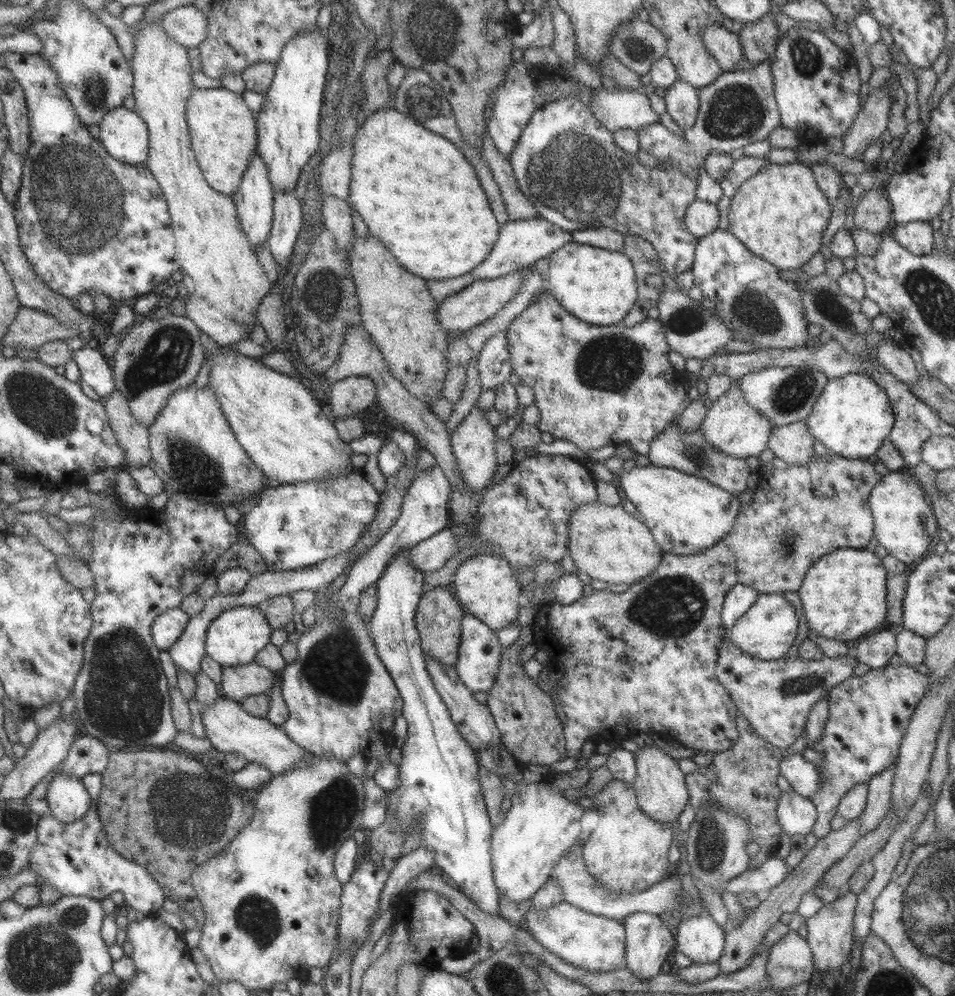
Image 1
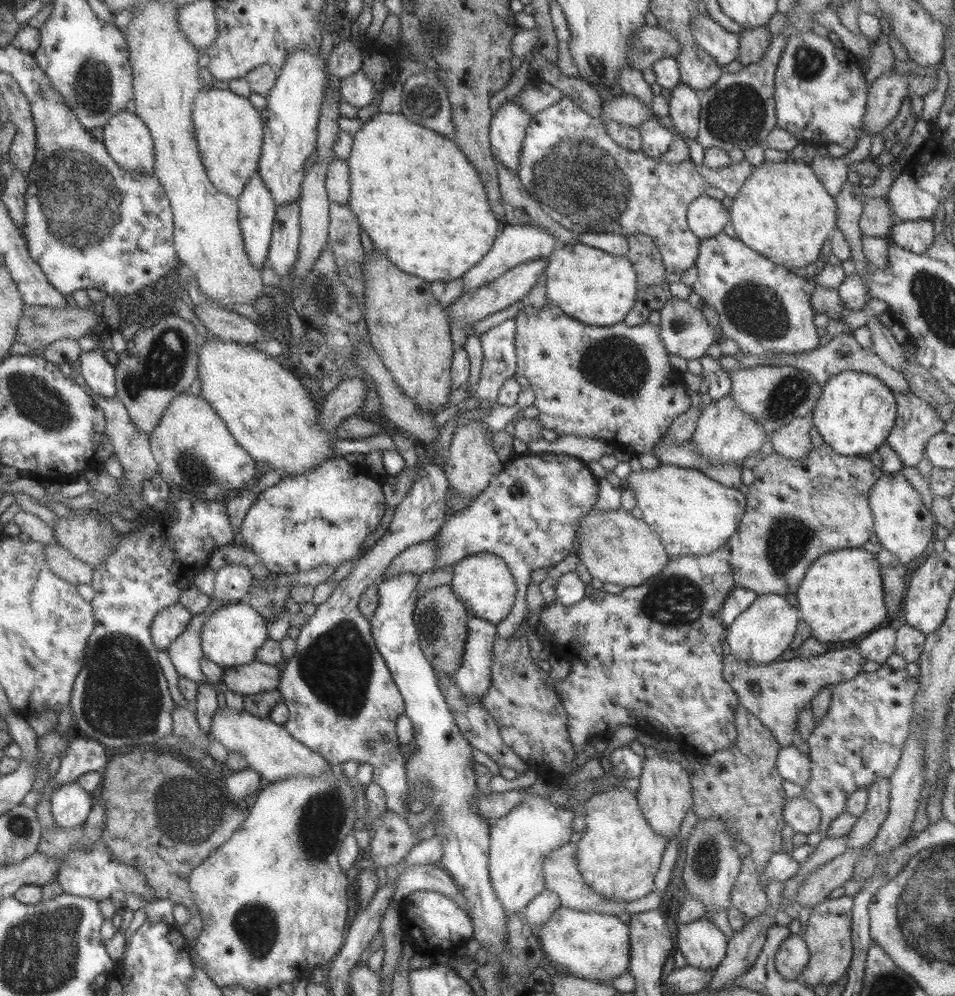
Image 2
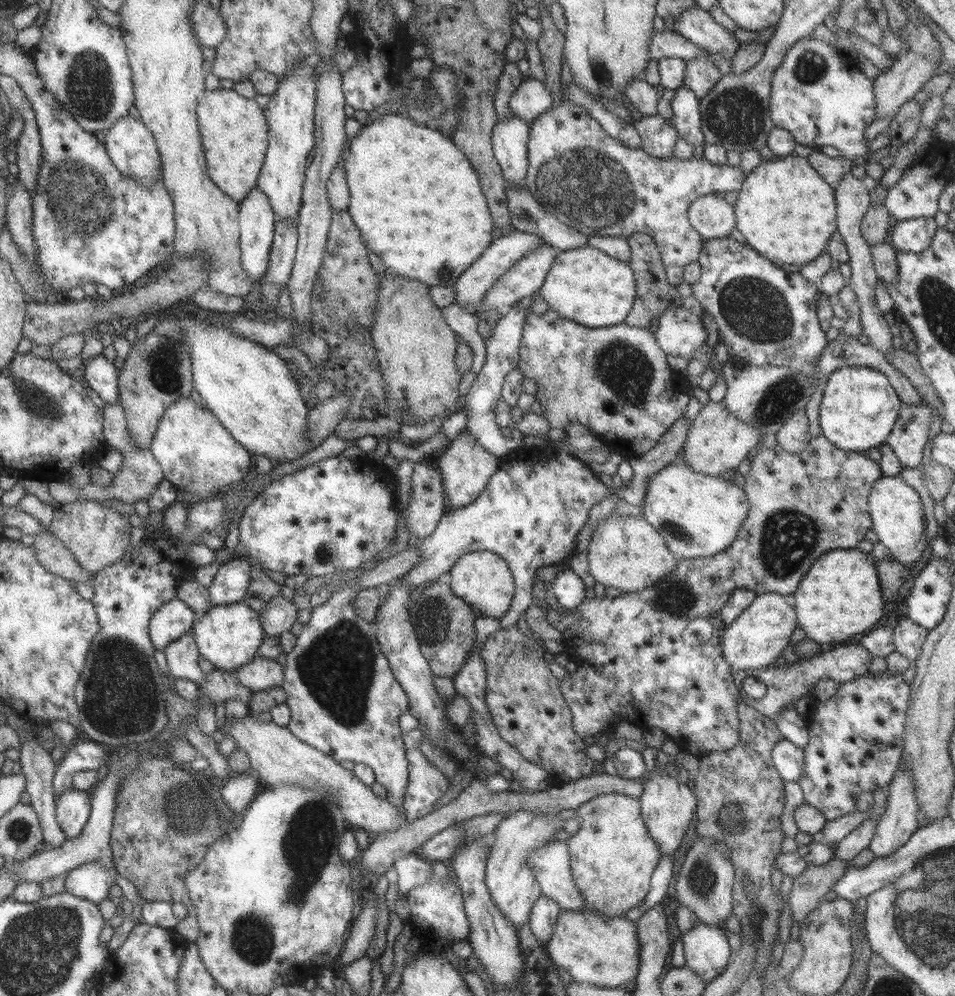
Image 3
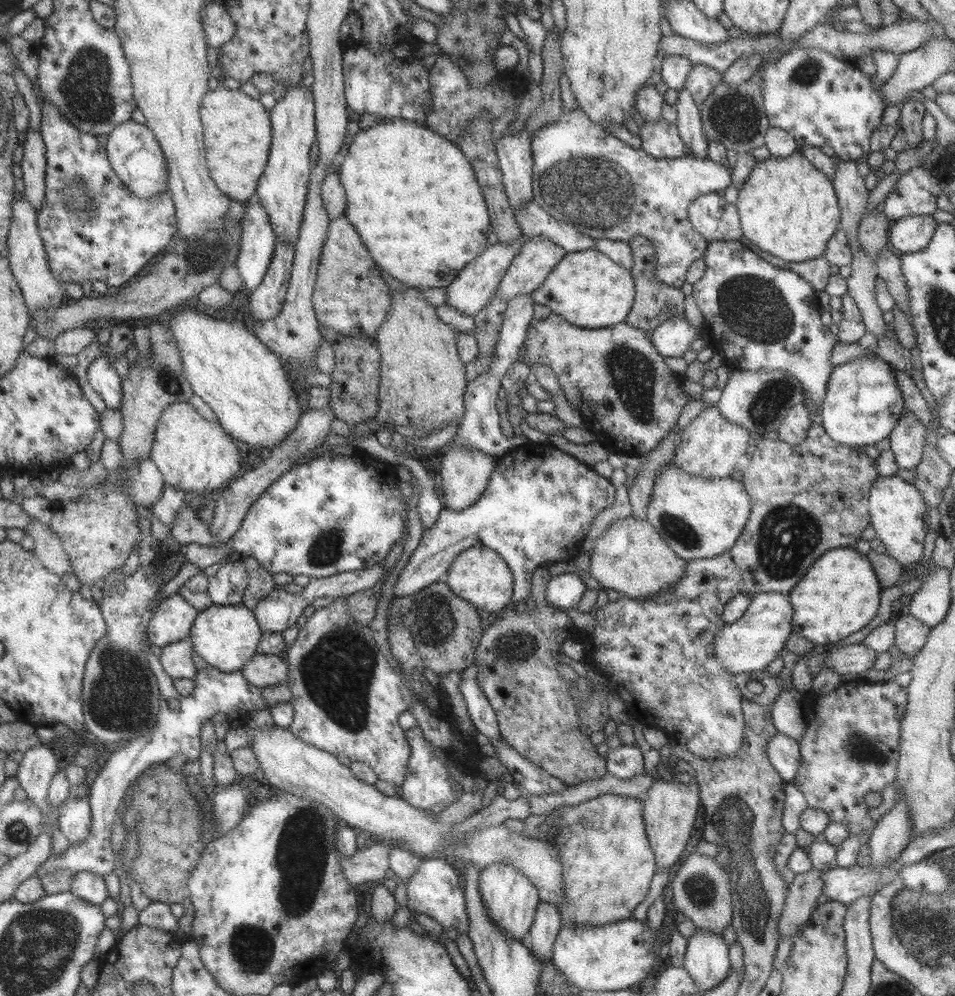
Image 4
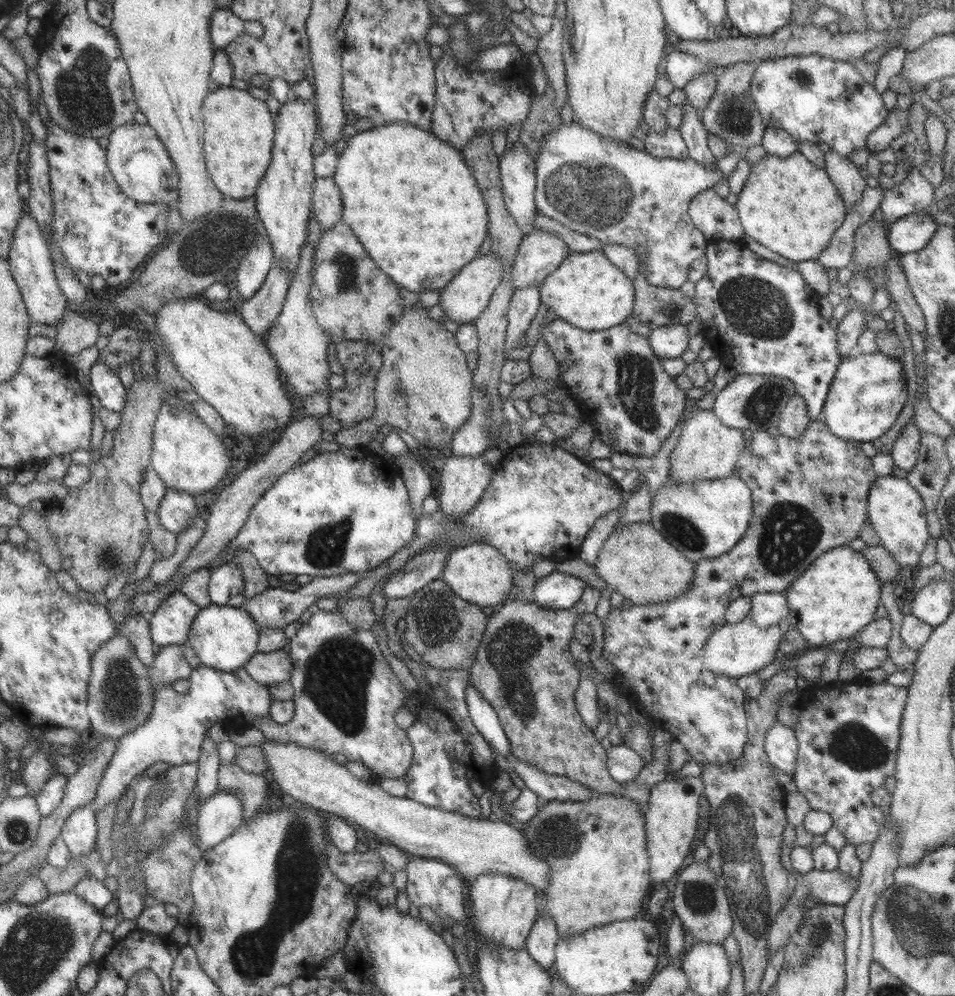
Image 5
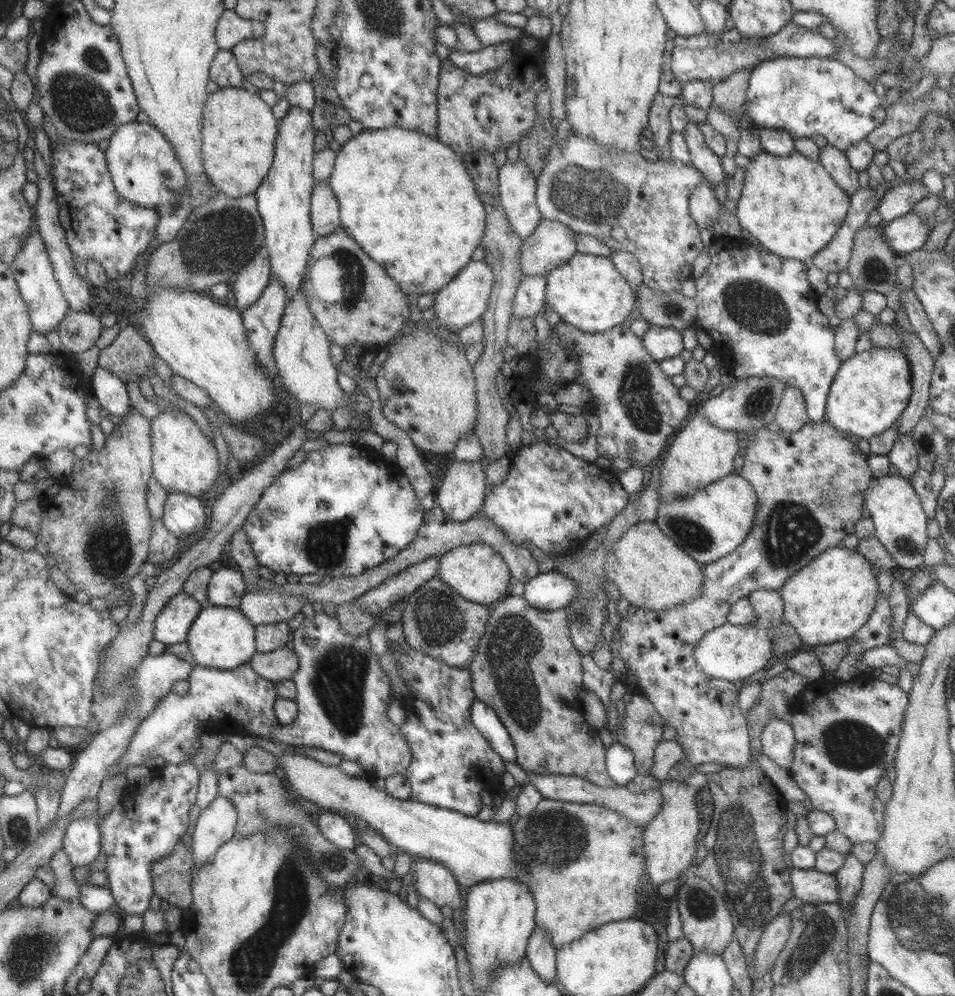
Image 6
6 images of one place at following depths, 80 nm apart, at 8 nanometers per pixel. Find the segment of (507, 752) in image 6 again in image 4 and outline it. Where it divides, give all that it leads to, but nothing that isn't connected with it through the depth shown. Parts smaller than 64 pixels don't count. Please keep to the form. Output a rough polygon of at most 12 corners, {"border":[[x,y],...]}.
{"border":[[477,665],[460,672],[459,692],[475,730],[503,741],[477,682]]}

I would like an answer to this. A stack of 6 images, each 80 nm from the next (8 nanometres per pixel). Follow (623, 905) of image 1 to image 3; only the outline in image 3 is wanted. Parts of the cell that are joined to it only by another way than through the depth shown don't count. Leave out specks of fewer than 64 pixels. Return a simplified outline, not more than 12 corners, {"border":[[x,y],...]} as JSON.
{"border":[[565,841],[530,850],[541,896],[562,911],[583,909]]}

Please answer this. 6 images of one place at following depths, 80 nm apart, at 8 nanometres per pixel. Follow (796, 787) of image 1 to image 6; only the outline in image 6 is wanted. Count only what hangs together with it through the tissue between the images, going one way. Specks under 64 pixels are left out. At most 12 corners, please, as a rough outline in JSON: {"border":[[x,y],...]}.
{"border":[[773,717],[760,734],[762,754],[788,769],[794,732]]}

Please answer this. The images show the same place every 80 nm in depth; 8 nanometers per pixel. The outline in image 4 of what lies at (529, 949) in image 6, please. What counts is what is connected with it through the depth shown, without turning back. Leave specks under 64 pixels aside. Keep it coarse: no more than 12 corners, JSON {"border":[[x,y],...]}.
{"border":[[540,901],[525,941],[535,959],[551,960],[561,925],[555,905]]}

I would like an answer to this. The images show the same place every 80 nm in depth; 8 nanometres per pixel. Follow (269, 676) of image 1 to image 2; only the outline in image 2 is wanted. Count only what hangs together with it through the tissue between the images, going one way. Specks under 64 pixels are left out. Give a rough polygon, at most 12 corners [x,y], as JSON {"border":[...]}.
{"border":[[253,660],[225,669],[224,689],[241,697],[278,687],[281,666]]}

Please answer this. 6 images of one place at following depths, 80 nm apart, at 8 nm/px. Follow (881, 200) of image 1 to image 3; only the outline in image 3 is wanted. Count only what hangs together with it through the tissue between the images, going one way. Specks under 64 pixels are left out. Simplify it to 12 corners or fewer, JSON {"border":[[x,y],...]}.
{"border":[[871,203],[860,224],[869,245],[887,241],[895,222]]}

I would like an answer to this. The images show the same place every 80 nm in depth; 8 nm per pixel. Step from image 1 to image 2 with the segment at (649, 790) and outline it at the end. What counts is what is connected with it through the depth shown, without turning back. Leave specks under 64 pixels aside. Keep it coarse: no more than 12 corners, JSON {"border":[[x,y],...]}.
{"border":[[647,750],[635,795],[666,844],[692,808],[687,771]]}

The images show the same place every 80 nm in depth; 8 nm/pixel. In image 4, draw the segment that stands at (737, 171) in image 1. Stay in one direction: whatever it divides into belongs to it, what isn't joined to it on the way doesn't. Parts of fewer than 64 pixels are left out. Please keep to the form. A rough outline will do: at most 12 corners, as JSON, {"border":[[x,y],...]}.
{"border":[[579,107],[530,138],[532,199],[594,239],[645,237],[679,287],[689,203],[732,184],[653,158]]}

